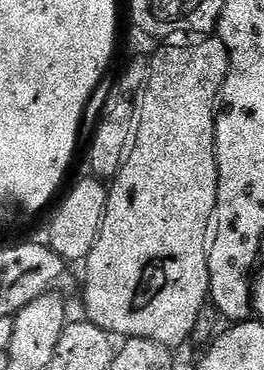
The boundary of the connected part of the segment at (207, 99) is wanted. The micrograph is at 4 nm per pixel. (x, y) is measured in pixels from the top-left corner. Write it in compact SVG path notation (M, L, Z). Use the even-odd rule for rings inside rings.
M201 38L197 44L185 44L182 48L161 48L147 64L147 79L143 84L145 97L139 100L139 115L135 120L133 149L129 152L125 164L119 174L113 177L109 188L109 201L103 218L103 226L99 230L99 238L91 250L91 254L83 262L85 268L85 312L88 323L99 326L103 331L120 338L151 338L151 342L159 342L163 346L177 350L181 343L188 341L195 328L199 310L209 300L209 241L213 211L217 205L217 112L221 88L225 84L225 76L229 73L229 51L223 42L216 38Z

